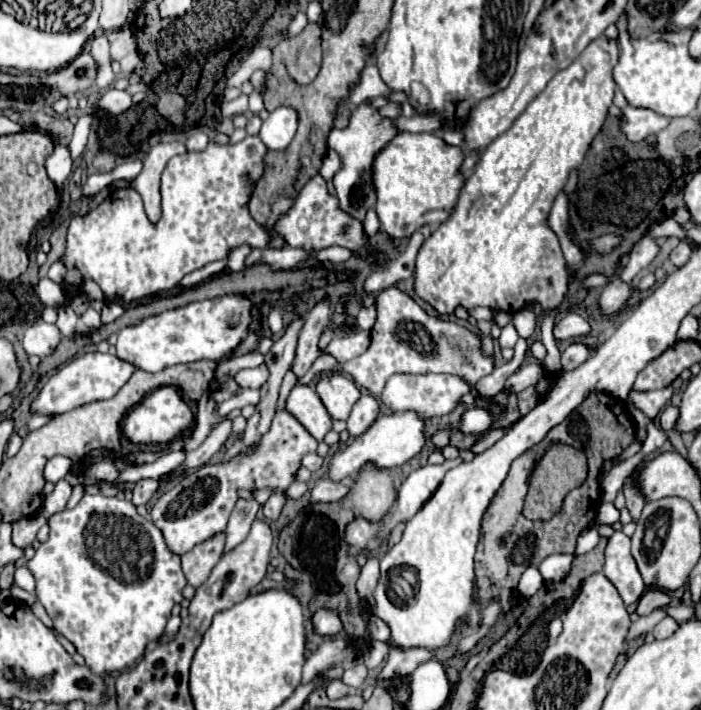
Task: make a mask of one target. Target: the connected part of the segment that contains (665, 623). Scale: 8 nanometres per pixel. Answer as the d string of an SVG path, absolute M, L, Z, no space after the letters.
M665 617L663 621L659 621L657 625L655 625L655 629L653 629L653 635L655 635L655 639L667 639L667 637L671 637L675 631L677 631L677 621L675 619L671 619L671 617Z

